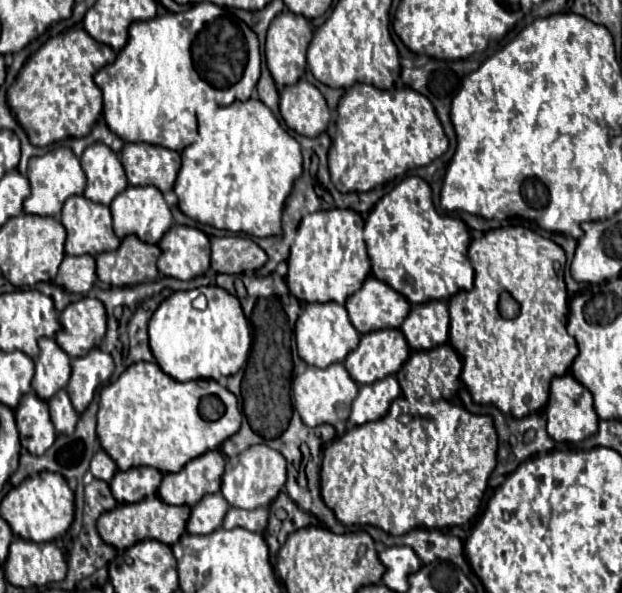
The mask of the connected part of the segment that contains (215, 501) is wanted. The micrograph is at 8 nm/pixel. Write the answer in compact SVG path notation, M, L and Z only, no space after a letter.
M221 493L205 495L197 505L191 507L191 517L187 521L187 533L213 533L223 525L223 517L229 511L229 503Z

